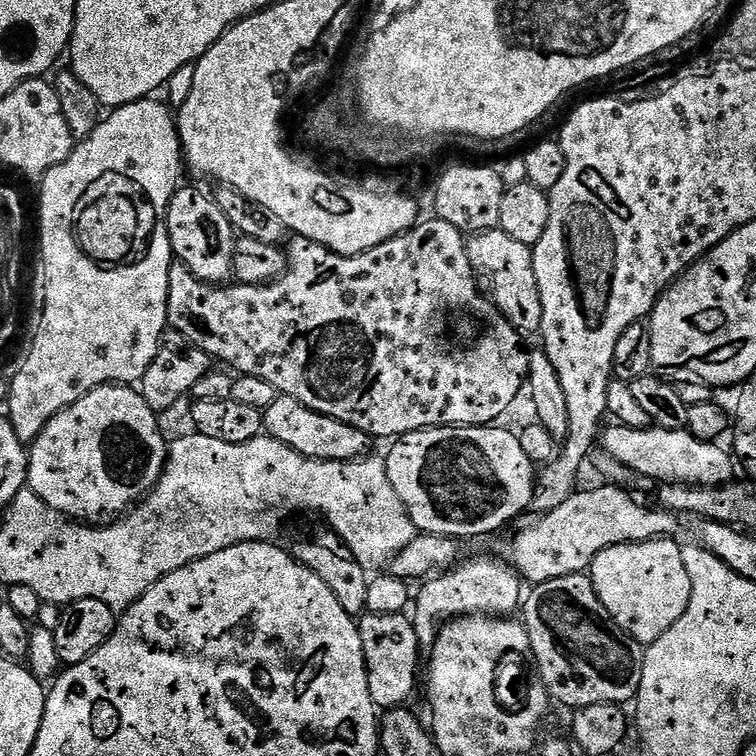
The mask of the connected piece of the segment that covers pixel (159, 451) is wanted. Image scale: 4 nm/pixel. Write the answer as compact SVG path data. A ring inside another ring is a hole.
M115 384L95 388L69 408L63 408L57 416L50 418L43 432L30 444L27 487L51 508L77 522L103 526L123 517L155 488L168 463L170 444L167 439L164 441L164 436L160 433L157 413L139 406L125 420L116 420L116 400L134 403L138 400L137 389Z

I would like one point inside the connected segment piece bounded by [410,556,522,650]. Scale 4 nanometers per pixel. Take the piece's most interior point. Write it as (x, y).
(483, 585)

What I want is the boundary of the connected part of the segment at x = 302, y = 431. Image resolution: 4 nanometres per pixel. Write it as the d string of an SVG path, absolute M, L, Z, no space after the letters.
M278 394L274 402L270 402L270 406L263 409L263 414L264 432L267 435L311 460L358 460L369 451L368 433L333 416L318 414L318 410L310 410L310 406L298 402L298 398Z

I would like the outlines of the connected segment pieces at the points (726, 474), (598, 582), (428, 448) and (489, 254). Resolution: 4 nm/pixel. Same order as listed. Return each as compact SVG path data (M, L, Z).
M605 427L602 432L603 451L620 464L626 465L634 474L649 476L653 482L666 484L691 484L701 488L717 488L737 479L733 453L719 443L711 444L694 438L687 430L665 428Z
M663 539L647 544L619 544L602 550L590 569L598 598L608 608L613 622L640 646L662 638L688 609L692 593L690 574L686 574L682 562L681 545L672 543L676 542Z
M457 426L455 428L423 428L417 432L411 432L399 437L396 444L389 452L386 452L388 462L388 477L390 486L398 490L398 498L406 506L410 518L414 522L417 533L430 536L450 536L453 538L465 538L464 536L488 536L491 532L496 532L500 524L508 524L524 507L531 505L534 500L534 493L538 487L538 468L530 458L526 458L526 450L522 450L522 442L515 431L507 432L501 426L481 426L478 428L465 428Z
M491 228L468 240L468 257L472 267L488 275L492 303L521 334L539 333L542 326L542 294L538 294L538 277L534 274L532 250L533 245L510 238L510 234L500 228Z

